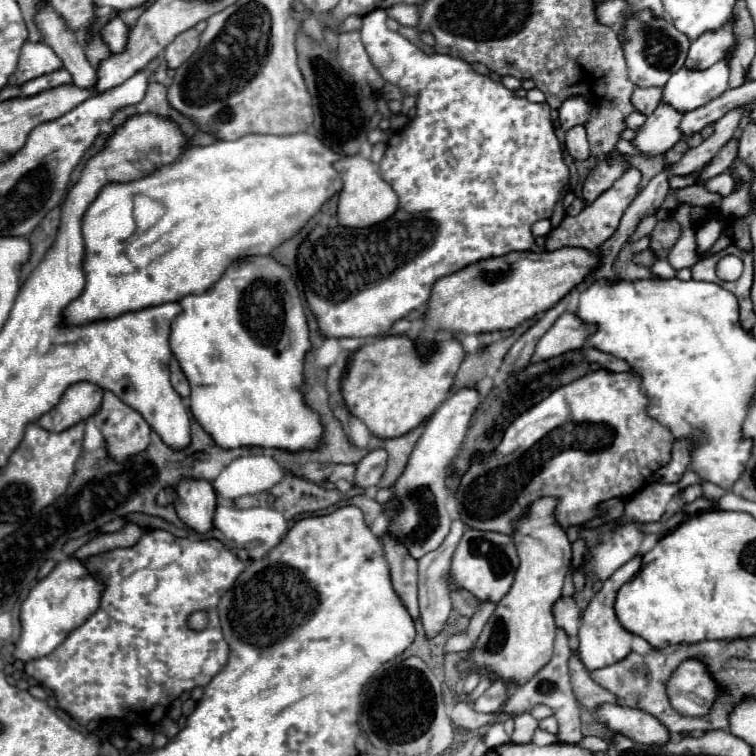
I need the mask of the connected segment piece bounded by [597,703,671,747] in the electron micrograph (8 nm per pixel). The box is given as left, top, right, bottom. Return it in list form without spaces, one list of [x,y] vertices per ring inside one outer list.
[[[601,705],[597,709],[597,717],[615,733],[621,733],[635,743],[657,747],[669,743],[671,735],[661,727],[653,715],[641,711],[641,709],[631,709],[623,705]]]

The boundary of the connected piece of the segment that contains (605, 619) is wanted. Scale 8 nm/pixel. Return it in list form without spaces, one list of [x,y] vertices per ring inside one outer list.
[[[635,555],[631,561],[627,561],[623,567],[619,567],[607,581],[603,581],[601,591],[595,593],[595,597],[591,599],[591,603],[587,605],[587,609],[585,609],[585,613],[581,617],[581,625],[579,625],[579,657],[581,657],[583,665],[589,671],[613,665],[615,661],[623,659],[625,653],[631,651],[633,633],[629,633],[619,623],[619,619],[615,615],[615,597],[617,597],[617,591],[641,569],[641,559],[643,559],[643,555]]]

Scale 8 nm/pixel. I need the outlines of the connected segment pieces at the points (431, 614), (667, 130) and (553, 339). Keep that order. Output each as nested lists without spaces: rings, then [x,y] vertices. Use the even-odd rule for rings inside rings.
[[[461,519],[451,523],[451,531],[445,537],[445,541],[431,553],[427,553],[425,557],[419,559],[419,609],[421,609],[421,621],[423,627],[427,631],[429,637],[437,635],[441,631],[441,627],[445,625],[449,611],[451,611],[451,599],[449,599],[449,567],[451,567],[451,559],[453,559],[453,551],[457,549],[457,543],[461,541],[461,535],[465,533],[465,523],[461,523]]]
[[[661,103],[647,117],[647,123],[637,131],[635,145],[641,149],[643,155],[665,153],[677,141],[683,139],[681,131],[677,131],[677,123],[681,123],[681,113],[673,111],[673,107],[665,107],[665,103]]]
[[[563,313],[537,343],[533,361],[545,361],[563,355],[565,351],[581,349],[595,331],[597,325],[581,321],[575,313]]]

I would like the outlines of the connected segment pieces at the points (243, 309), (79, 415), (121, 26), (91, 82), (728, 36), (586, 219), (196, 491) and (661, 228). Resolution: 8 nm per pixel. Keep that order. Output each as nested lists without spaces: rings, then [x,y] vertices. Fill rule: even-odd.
[[[251,255],[245,259],[239,259],[235,263],[231,263],[227,267],[227,271],[223,273],[223,277],[209,287],[205,293],[201,295],[187,295],[181,301],[183,313],[181,317],[177,317],[171,325],[171,351],[177,357],[189,385],[191,385],[191,397],[189,397],[189,405],[193,411],[193,417],[203,425],[203,429],[213,437],[213,441],[223,447],[223,449],[235,449],[235,447],[243,447],[243,445],[255,445],[255,447],[279,447],[279,449],[287,449],[287,451],[299,451],[299,449],[313,449],[323,433],[323,427],[319,423],[319,417],[315,411],[311,411],[305,403],[303,403],[303,395],[299,391],[299,387],[303,385],[303,361],[305,361],[305,353],[311,349],[309,343],[309,329],[307,329],[307,317],[301,305],[301,295],[297,289],[295,279],[291,277],[291,271],[281,265],[279,261],[275,261],[273,257],[263,257],[263,255]],[[253,291],[253,301],[247,301],[245,295]]]
[[[81,381],[71,385],[61,401],[39,419],[39,425],[47,431],[65,431],[91,415],[95,415],[101,407],[103,389],[99,385]]]
[[[115,17],[101,33],[101,37],[105,39],[105,43],[111,47],[113,53],[121,53],[125,51],[125,43],[129,41],[129,27],[119,19]]]
[[[47,3],[35,17],[45,43],[63,61],[63,67],[71,73],[73,85],[79,89],[93,89],[97,85],[97,71],[89,65],[83,45],[75,33],[71,33],[55,9]]]
[[[733,17],[719,27],[717,31],[707,31],[691,43],[685,67],[689,69],[707,69],[719,59],[725,57],[729,47],[733,45]]]
[[[631,167],[621,179],[615,181],[615,185],[611,189],[607,189],[603,195],[599,195],[595,199],[595,203],[587,205],[577,217],[565,217],[561,221],[561,225],[547,235],[545,249],[555,251],[561,247],[585,247],[585,249],[601,247],[601,243],[605,243],[605,239],[609,239],[609,235],[613,235],[617,231],[621,215],[627,211],[627,207],[639,195],[639,189],[641,189],[641,171]]]
[[[183,479],[177,487],[175,509],[179,519],[197,533],[213,529],[213,515],[217,509],[217,495],[209,481]]]
[[[673,219],[659,221],[651,231],[651,249],[655,249],[657,255],[667,255],[675,245],[679,233],[681,233],[681,225],[677,221]]]

